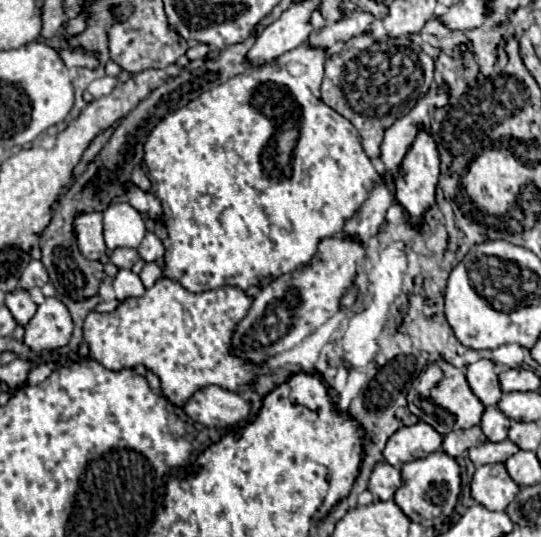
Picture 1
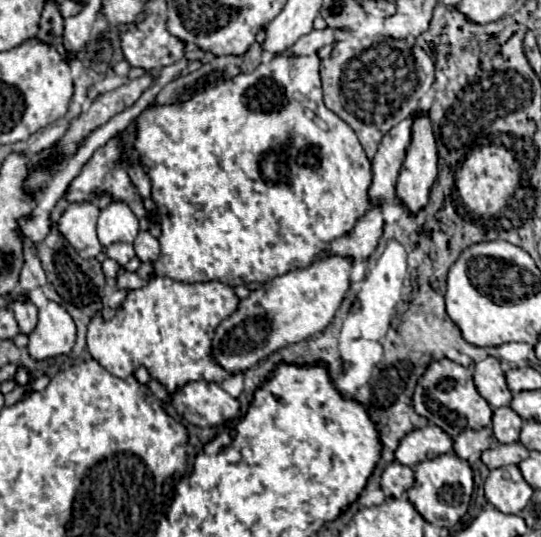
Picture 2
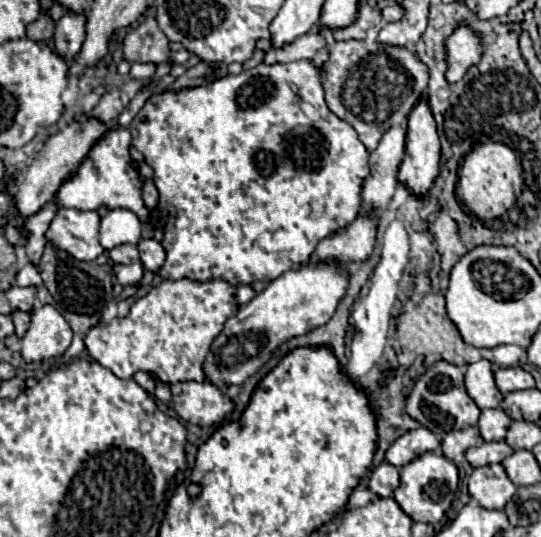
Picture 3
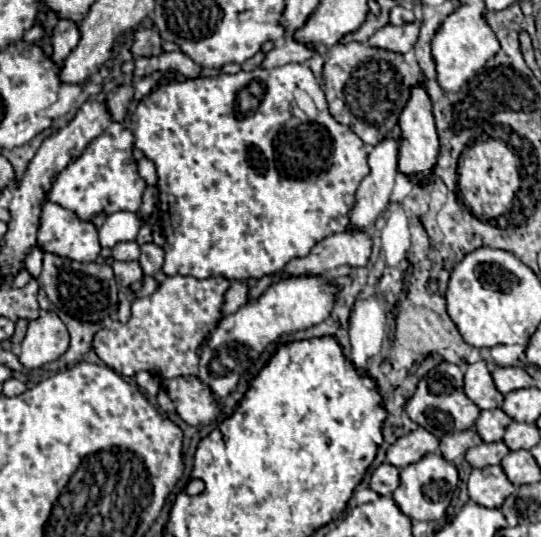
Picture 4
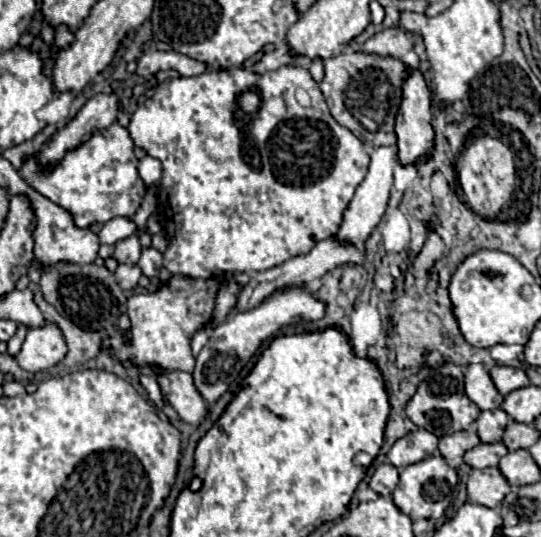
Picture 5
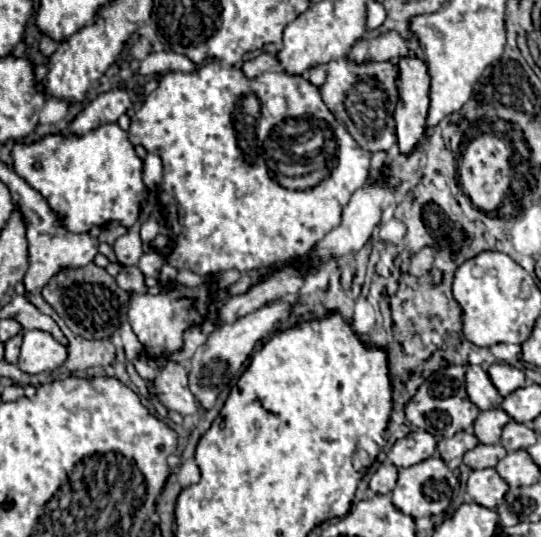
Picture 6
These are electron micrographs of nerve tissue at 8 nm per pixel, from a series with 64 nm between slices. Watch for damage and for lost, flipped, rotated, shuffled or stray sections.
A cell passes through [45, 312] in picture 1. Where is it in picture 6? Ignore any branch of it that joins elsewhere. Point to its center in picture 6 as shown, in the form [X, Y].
[41, 353]

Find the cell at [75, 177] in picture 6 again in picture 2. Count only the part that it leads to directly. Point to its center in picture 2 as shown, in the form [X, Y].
[103, 174]

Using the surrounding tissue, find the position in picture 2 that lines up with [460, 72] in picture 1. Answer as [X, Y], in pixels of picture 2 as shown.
[463, 71]

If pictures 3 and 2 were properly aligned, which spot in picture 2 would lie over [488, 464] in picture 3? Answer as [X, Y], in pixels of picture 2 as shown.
[502, 467]

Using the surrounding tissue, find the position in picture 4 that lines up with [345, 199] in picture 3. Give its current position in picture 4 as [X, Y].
[345, 199]

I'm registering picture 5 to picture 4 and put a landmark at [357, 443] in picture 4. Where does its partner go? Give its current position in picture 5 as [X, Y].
[357, 443]

